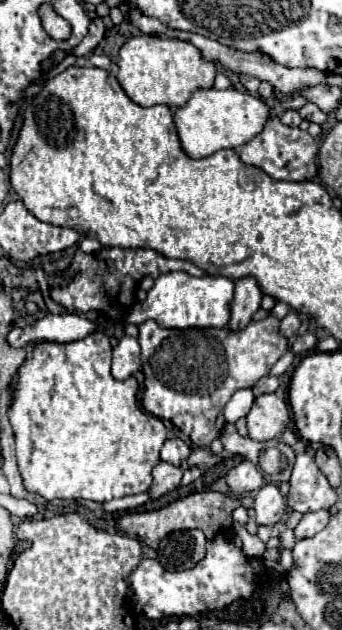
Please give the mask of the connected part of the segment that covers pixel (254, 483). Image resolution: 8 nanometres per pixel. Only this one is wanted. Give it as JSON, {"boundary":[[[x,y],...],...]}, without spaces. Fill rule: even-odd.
{"boundary":[[[241,461],[239,465],[235,465],[225,475],[225,479],[227,479],[227,485],[233,493],[251,493],[251,491],[257,491],[263,485],[267,485],[265,475],[251,461]]]}

